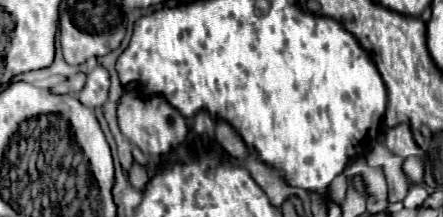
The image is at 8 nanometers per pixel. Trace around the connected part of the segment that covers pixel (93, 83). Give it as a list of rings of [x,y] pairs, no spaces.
[[[98,65],[92,73],[88,73],[86,85],[80,91],[80,103],[90,109],[102,107],[108,99],[108,87],[110,87],[110,75],[104,67]]]

